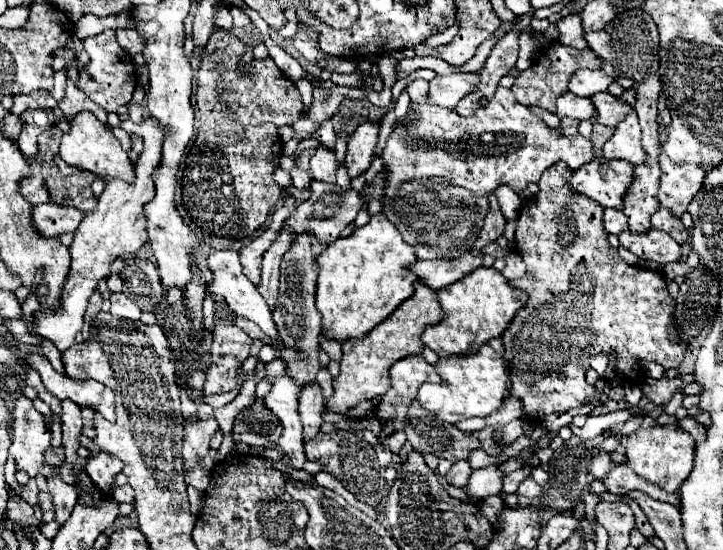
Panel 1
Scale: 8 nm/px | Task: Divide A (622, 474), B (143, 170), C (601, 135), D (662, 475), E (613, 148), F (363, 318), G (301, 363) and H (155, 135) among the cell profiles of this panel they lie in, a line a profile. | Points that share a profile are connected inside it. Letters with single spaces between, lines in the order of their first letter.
A
B H
C
D
E
F
G

